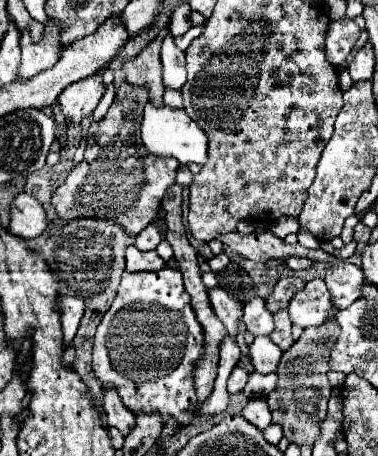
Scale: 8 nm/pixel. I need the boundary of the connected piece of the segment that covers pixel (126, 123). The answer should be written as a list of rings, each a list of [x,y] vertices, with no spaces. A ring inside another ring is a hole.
[[[121,84],[115,102],[101,120],[95,136],[85,148],[85,158],[71,170],[65,184],[61,184],[51,202],[63,222],[73,218],[107,218],[119,222],[129,234],[137,236],[157,216],[165,190],[175,184],[179,162],[175,158],[151,156],[143,148],[139,136],[139,120],[149,100],[145,88]]]

